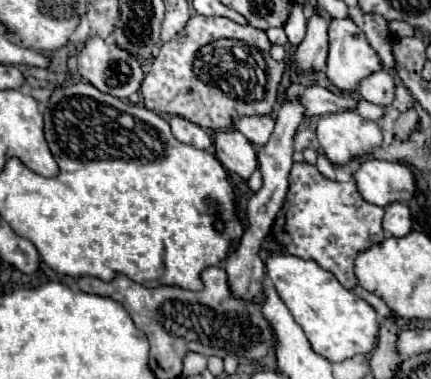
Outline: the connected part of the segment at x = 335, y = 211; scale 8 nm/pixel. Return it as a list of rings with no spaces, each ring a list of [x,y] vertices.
[[[302,162],[294,164],[290,172],[290,190],[274,220],[272,234],[290,254],[314,260],[318,266],[332,272],[344,288],[352,290],[358,284],[354,276],[354,258],[358,252],[384,238],[382,216],[384,208],[366,202],[358,194],[354,182],[332,182],[324,178],[316,166]]]

